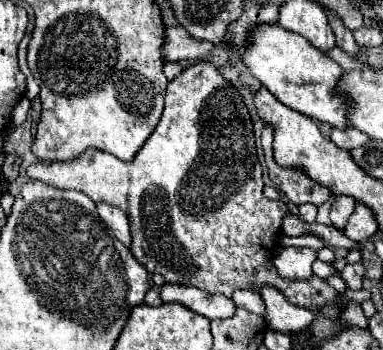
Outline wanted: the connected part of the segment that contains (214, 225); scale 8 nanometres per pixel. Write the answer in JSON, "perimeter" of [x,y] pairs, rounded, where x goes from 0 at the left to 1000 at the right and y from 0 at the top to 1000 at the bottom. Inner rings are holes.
{"perimeter":[[[548,171],[491,189],[439,240],[423,343],[350,457],[319,463],[282,434],[230,423],[183,463],[94,463],[68,497],[78,514],[104,514],[157,543],[204,543],[245,577],[277,577],[324,600],[345,657],[345,726],[392,783],[423,783],[433,806],[512,817],[533,834],[585,846],[606,846],[616,823],[674,829],[684,811],[710,811],[752,851],[752,863],[809,886],[830,886],[841,869],[883,851],[883,834],[825,789],[799,806],[736,800],[715,754],[695,754],[715,731],[715,691],[731,669],[731,640],[752,589],[689,560],[684,480],[668,446],[648,309],[627,263],[585,229]]]}

